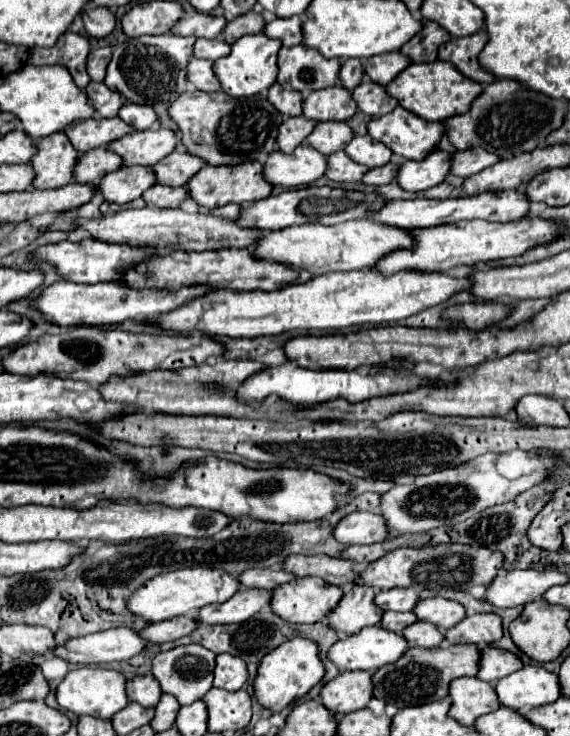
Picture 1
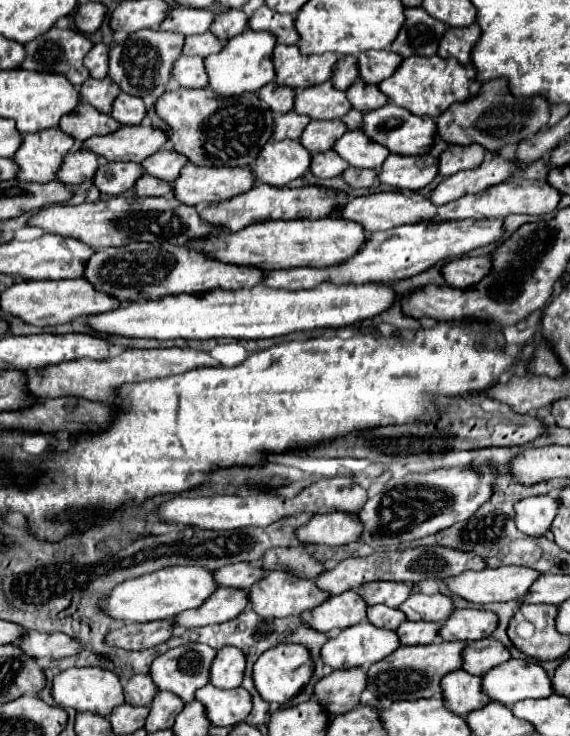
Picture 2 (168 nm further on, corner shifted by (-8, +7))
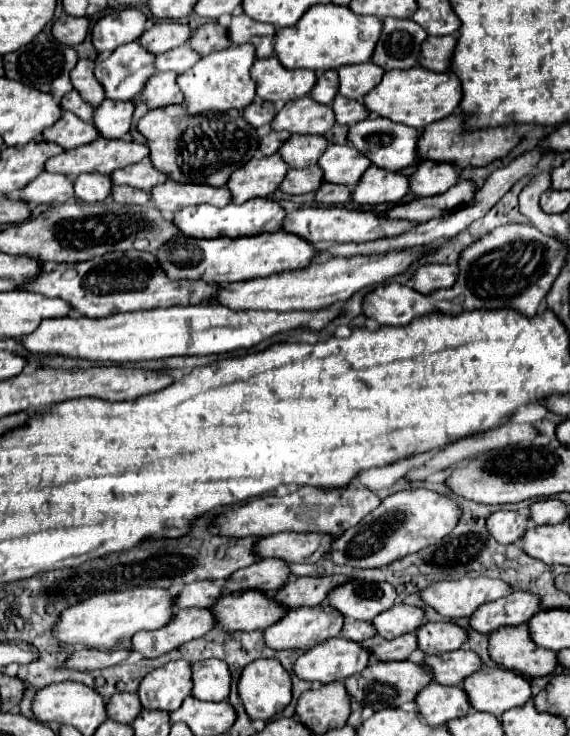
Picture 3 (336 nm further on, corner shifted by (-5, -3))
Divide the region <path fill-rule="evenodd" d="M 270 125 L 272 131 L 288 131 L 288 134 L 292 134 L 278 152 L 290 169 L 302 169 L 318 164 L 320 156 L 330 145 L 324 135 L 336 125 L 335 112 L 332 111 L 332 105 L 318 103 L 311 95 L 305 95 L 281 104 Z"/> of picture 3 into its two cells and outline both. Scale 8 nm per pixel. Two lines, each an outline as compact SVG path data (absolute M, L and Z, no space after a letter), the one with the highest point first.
M305 95L281 104L270 125L272 131L324 136L336 125L335 112L332 105L318 103L311 95Z
M292 134L278 152L290 169L302 169L318 164L329 145L323 135Z

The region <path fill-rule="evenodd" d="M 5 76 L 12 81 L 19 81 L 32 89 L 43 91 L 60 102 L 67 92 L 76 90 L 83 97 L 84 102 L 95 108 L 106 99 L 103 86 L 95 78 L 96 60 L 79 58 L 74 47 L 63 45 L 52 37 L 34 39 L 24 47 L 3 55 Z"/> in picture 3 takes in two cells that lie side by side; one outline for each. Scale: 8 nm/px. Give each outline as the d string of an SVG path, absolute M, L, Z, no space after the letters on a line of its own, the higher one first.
M52 37L34 39L24 47L16 49L7 55L3 55L5 76L12 81L19 81L32 89L43 91L44 94L51 95L60 102L67 92L74 90L70 74L79 59L74 47L63 45Z
M79 58L74 69L71 71L70 79L74 90L83 97L84 102L95 108L106 99L103 86L95 78L96 60Z

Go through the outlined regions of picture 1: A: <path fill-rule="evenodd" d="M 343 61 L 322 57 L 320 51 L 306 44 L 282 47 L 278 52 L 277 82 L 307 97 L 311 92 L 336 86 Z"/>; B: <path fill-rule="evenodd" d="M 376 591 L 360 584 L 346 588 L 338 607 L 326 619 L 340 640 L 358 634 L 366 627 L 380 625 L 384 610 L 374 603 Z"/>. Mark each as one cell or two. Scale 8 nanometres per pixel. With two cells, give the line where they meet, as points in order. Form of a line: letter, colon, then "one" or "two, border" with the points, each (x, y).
A: one
B: one

